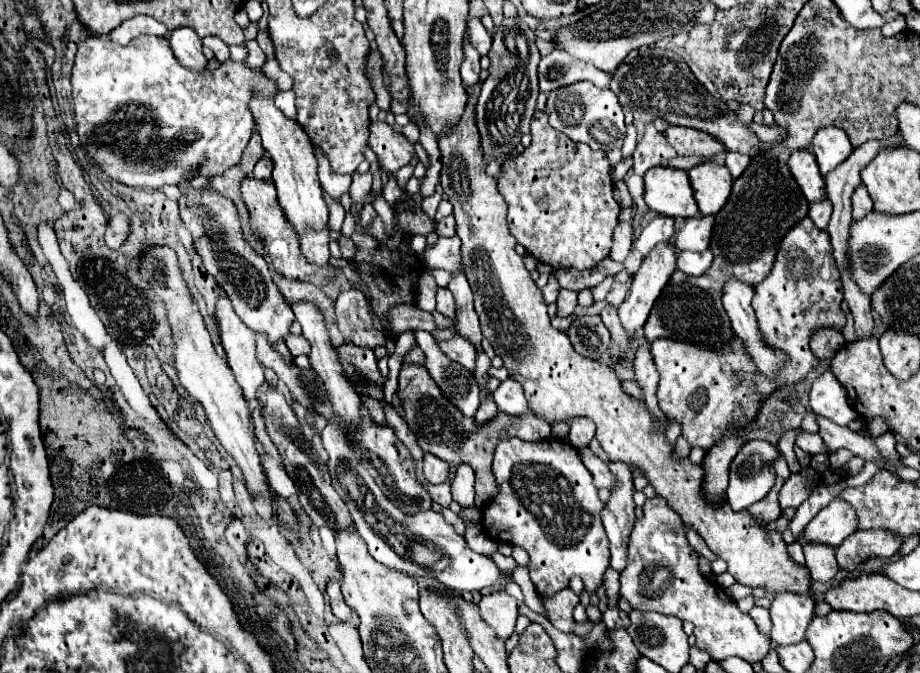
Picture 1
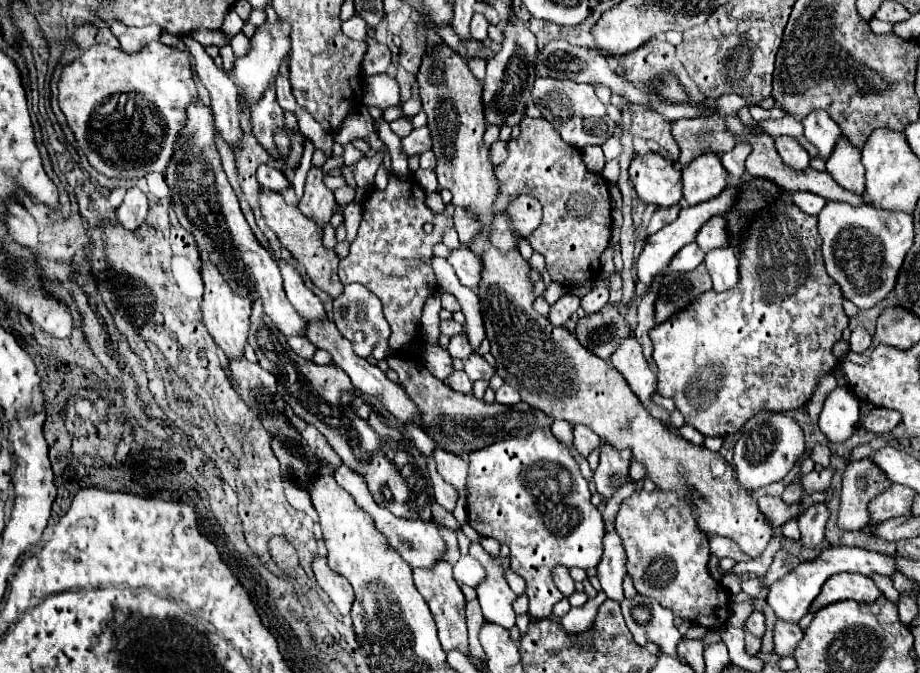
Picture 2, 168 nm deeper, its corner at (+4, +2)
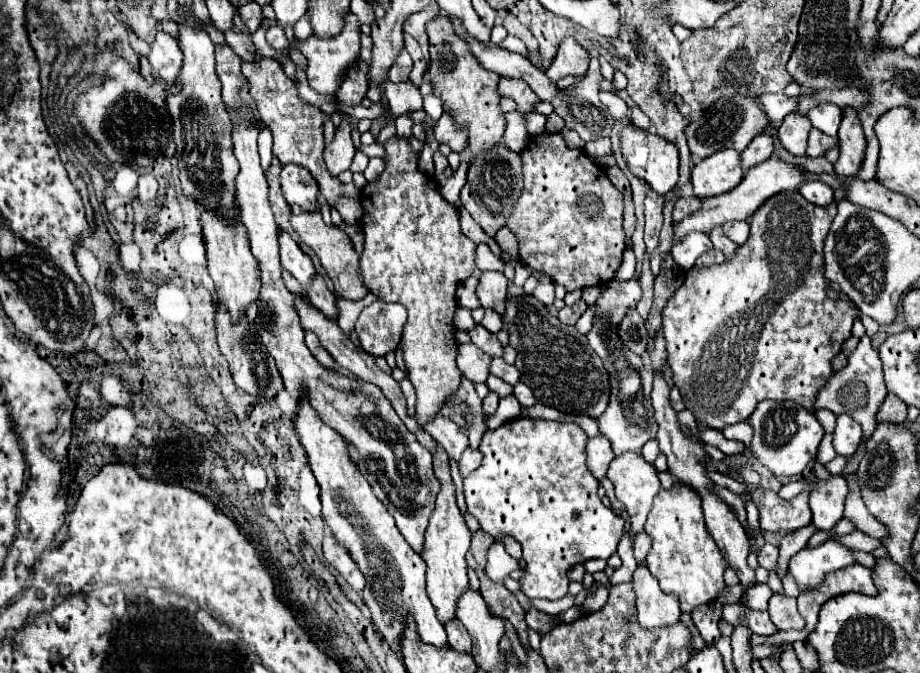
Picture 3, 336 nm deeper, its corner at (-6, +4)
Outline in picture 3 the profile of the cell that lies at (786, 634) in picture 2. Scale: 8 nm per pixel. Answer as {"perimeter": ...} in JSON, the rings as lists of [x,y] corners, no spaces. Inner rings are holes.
{"perimeter":[[[772,594],[768,614],[778,630],[802,630],[806,626],[804,618],[796,608],[796,598]]]}

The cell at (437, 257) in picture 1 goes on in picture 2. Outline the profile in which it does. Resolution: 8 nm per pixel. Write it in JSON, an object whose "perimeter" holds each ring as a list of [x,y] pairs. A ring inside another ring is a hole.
{"perimeter":[[[462,246],[460,250],[452,250],[448,262],[456,268],[456,276],[460,278],[460,284],[466,288],[476,290],[480,284],[480,272],[484,270],[480,264],[480,256],[476,256],[472,250]]]}

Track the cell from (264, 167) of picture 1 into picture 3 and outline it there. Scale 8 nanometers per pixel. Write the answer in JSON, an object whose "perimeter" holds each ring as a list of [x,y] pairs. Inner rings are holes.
{"perimeter":[[[288,164],[280,172],[280,184],[284,198],[290,206],[298,206],[302,210],[314,210],[318,200],[318,184],[302,166]]]}

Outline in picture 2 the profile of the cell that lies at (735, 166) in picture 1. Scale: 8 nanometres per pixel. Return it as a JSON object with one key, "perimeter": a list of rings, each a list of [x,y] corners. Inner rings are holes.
{"perimeter":[[[740,142],[740,144],[736,144],[734,150],[730,150],[730,152],[726,152],[726,154],[722,156],[722,164],[724,164],[724,168],[730,172],[730,176],[742,178],[742,174],[744,174],[744,170],[746,170],[746,168],[744,168],[744,162],[746,162],[746,158],[748,158],[750,152],[752,152],[752,146]]]}

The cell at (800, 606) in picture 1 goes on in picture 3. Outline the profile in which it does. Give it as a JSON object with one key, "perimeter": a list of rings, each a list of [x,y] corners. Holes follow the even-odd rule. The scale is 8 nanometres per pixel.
{"perimeter":[[[826,540],[816,548],[804,548],[792,556],[788,574],[796,580],[800,592],[812,592],[824,582],[826,574],[852,564],[856,564],[856,560],[850,548],[834,540]]]}

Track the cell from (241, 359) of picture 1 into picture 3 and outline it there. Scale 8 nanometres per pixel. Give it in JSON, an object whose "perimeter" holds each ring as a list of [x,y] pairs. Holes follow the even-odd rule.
{"perimeter":[[[206,210],[202,212],[202,228],[204,228],[208,272],[214,280],[216,298],[230,312],[232,322],[240,322],[248,306],[256,302],[260,294],[258,262],[254,262],[254,256],[250,254],[250,244],[246,242],[246,228],[242,226],[240,220],[236,220],[236,226],[226,226],[222,218],[214,218],[214,214],[206,214]]]}

